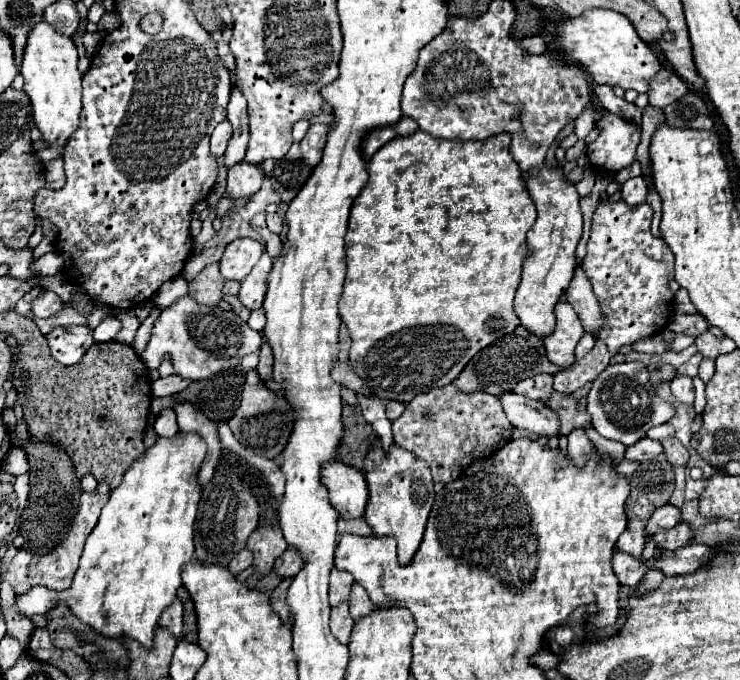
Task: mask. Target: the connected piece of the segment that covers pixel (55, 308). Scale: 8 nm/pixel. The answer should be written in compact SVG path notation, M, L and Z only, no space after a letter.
M43 291L39 297L33 299L31 309L33 309L35 317L51 317L51 315L63 311L65 305L59 299L59 295L55 295L53 291Z

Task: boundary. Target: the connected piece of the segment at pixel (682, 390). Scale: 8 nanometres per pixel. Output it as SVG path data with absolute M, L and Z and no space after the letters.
M677 375L677 377L671 381L671 393L673 393L675 401L679 401L679 403L691 405L691 403L693 403L693 397L695 397L693 391L695 391L695 389L693 389L693 381L691 381L689 375Z

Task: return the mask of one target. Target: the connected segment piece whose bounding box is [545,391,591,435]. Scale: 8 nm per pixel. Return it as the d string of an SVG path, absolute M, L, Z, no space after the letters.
M553 391L545 401L545 407L553 409L559 417L559 433L569 435L573 427L587 427L591 423L587 411L577 409L577 401L571 395Z

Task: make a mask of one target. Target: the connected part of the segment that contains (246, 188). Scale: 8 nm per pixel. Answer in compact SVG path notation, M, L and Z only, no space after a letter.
M247 161L237 163L233 169L229 169L227 177L227 193L231 193L233 199L239 197L251 197L259 191L261 181L263 181L263 171Z

